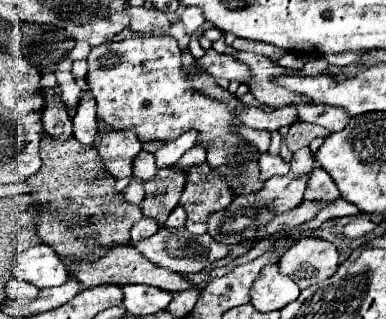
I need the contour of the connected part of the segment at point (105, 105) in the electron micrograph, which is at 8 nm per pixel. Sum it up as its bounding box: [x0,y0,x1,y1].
[87,35,263,195]

